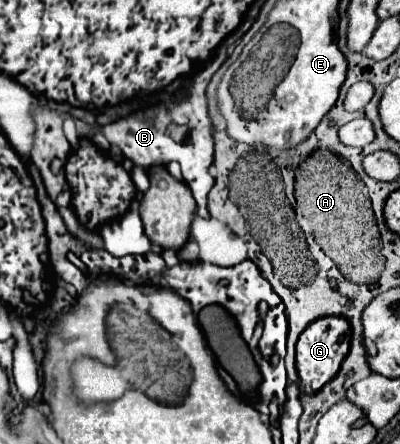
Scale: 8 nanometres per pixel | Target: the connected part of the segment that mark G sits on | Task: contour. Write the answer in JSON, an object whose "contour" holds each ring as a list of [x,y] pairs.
{"contour":[[[322,317],[310,323],[296,343],[296,369],[302,393],[320,391],[340,369],[340,363],[348,355],[350,347],[350,325],[342,317]]]}

